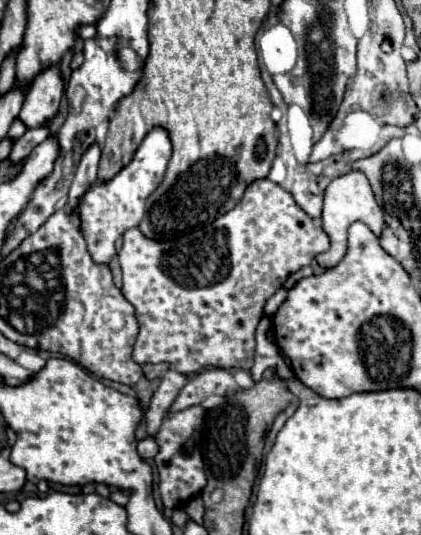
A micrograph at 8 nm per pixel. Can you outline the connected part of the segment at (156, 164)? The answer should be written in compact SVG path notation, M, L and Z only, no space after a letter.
M154 127L144 137L142 145L138 147L132 161L124 169L120 169L110 181L96 179L84 191L76 207L76 215L80 217L80 223L82 223L80 231L88 243L88 253L94 263L108 265L116 253L114 249L116 239L122 237L128 229L138 227L146 211L146 199L162 183L170 157L172 157L172 141L168 137L168 131L162 127Z

